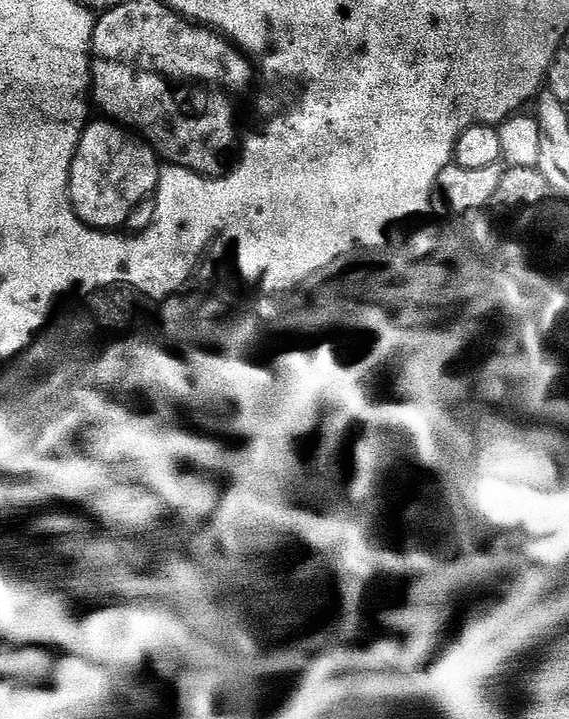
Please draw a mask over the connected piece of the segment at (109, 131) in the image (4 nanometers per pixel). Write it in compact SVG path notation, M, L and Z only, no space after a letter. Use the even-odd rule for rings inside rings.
M107 118L99 119L93 119L84 125L76 154L72 157L72 170L68 173L68 193L82 223L89 224L92 228L120 230L125 227L134 206L155 193L160 181L162 161L147 140Z

